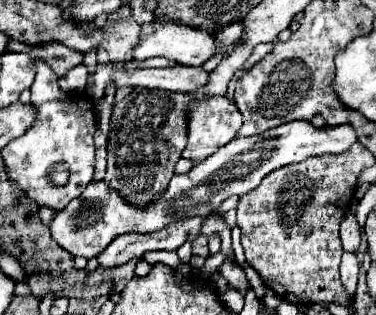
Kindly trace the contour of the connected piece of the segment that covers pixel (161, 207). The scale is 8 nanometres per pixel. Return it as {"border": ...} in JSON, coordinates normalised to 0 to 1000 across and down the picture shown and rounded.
{"border":[[[811,381],[763,387],[684,432],[614,444],[604,463],[582,470],[572,489],[519,521],[497,552],[465,552],[444,603],[391,654],[348,654],[311,603],[295,603],[274,571],[247,571],[210,629],[189,635],[178,660],[152,673],[136,705],[136,749],[189,813],[247,819],[269,806],[269,794],[285,787],[306,749],[338,737],[396,743],[412,730],[434,730],[434,717],[449,717],[455,705],[476,705],[487,692],[556,686],[582,660],[598,629],[620,616],[646,622],[678,603],[694,584],[699,559],[710,559],[715,546],[779,514],[801,514],[832,489],[912,489],[944,451],[949,438],[934,400],[838,406],[827,387]]]}

